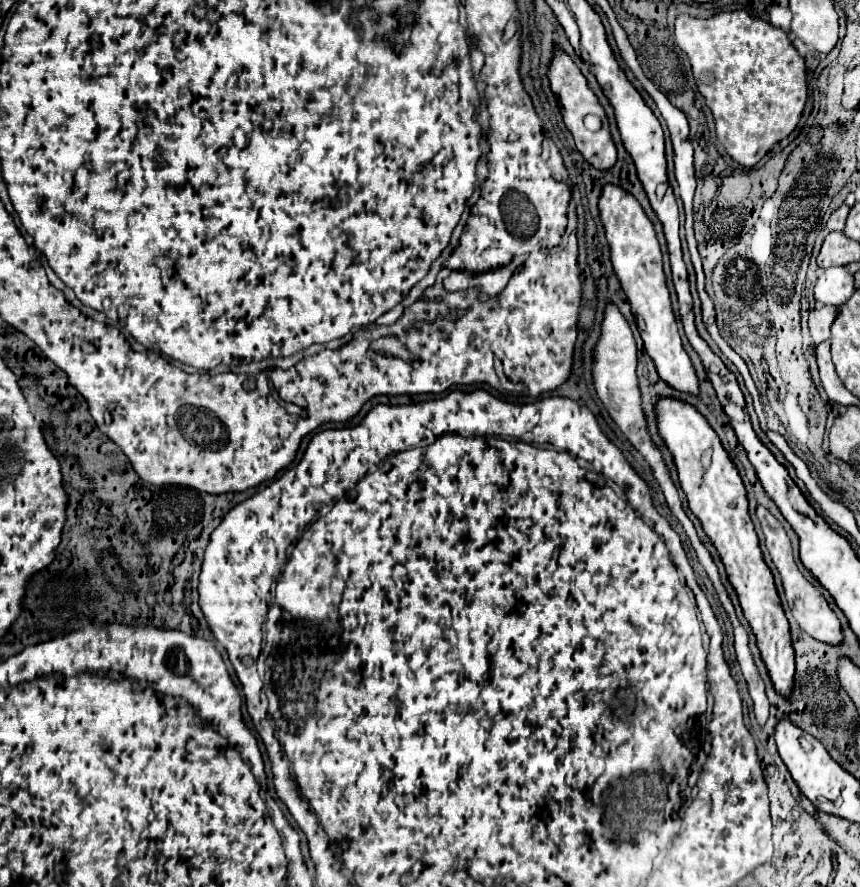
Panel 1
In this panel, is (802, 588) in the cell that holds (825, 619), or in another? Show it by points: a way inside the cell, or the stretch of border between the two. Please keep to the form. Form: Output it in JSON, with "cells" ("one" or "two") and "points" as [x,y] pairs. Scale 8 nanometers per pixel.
{"cells":"one","points":[[813,606]]}

